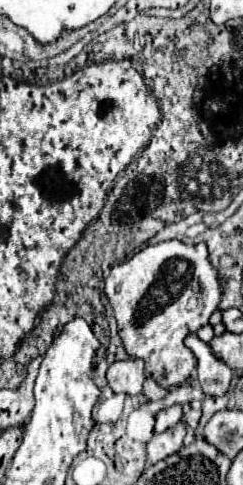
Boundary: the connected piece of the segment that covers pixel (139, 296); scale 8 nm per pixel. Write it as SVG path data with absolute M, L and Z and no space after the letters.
M164 241L158 245L144 247L126 263L112 267L106 289L104 289L114 317L118 321L118 333L124 343L124 349L134 359L144 359L146 363L146 377L154 379L158 385L170 389L172 385L182 385L196 367L194 353L184 345L188 335L196 335L198 329L208 325L210 315L218 309L222 299L222 277L218 269L210 263L208 249L204 243L186 245L182 241Z

